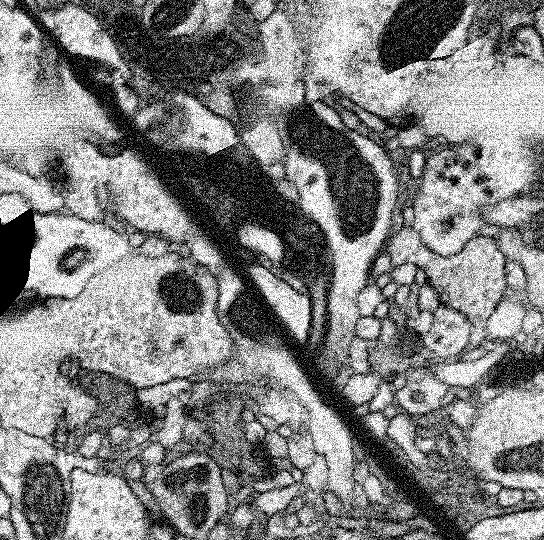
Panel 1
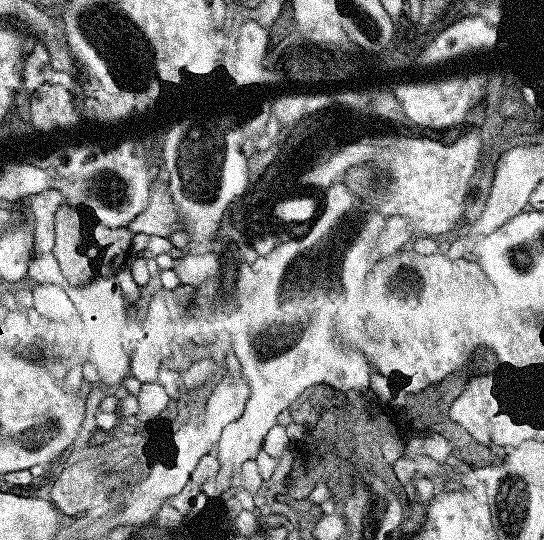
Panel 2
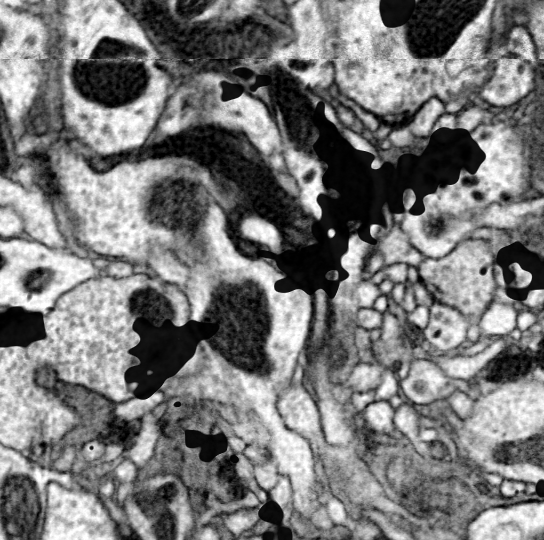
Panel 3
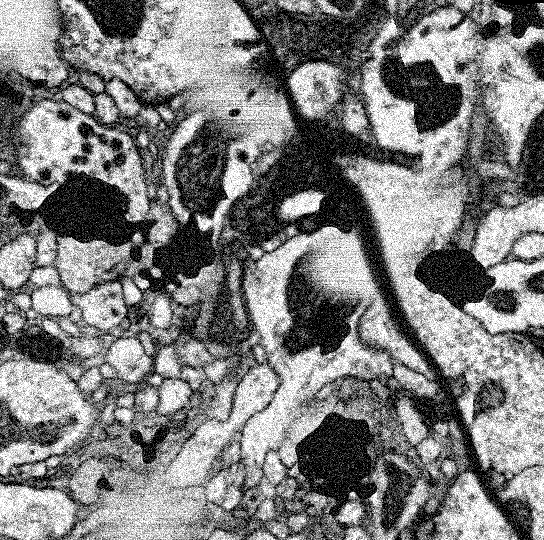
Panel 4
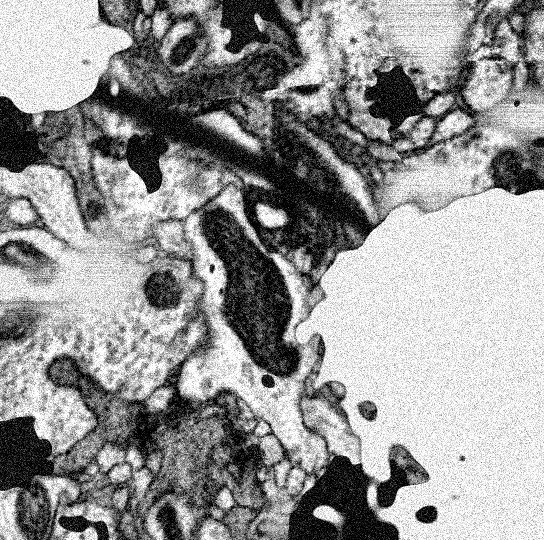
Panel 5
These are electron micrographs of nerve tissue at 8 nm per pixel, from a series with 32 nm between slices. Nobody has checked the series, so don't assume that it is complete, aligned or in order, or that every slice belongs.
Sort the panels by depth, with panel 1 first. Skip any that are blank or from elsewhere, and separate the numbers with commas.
1, 3, 4, 2, 5

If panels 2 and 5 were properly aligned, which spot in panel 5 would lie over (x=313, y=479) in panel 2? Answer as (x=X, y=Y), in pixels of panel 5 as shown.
(x=233, y=488)

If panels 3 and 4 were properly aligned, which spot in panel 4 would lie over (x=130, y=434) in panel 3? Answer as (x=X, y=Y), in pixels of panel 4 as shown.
(x=424, y=410)

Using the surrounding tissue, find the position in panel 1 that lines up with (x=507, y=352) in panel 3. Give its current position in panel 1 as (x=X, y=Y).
(x=510, y=356)

